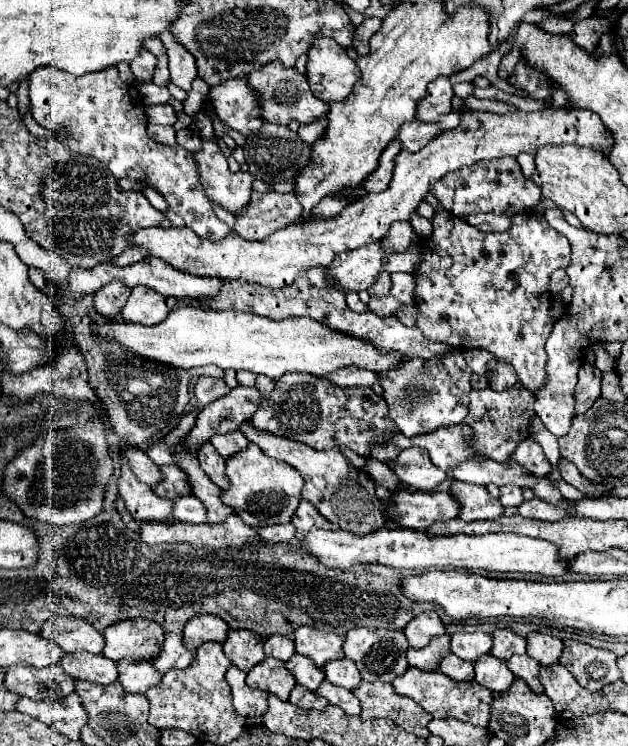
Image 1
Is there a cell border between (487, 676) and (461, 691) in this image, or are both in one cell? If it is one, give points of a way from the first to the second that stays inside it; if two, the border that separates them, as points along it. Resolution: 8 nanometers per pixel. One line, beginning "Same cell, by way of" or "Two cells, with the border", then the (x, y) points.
Two cells, with the border (474, 681), (476, 681), (478, 684), (481, 684), (484, 688), (489, 688), (494, 694)

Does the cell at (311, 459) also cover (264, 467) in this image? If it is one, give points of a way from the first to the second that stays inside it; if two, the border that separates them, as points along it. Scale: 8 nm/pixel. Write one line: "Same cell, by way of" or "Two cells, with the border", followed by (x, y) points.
Two cells, with the border (249, 442), (257, 444), (266, 456), (289, 464), (302, 475), (302, 499)

